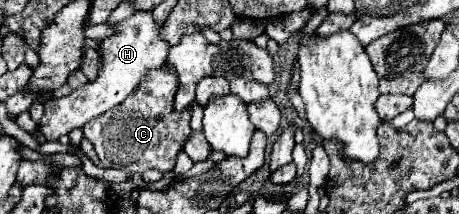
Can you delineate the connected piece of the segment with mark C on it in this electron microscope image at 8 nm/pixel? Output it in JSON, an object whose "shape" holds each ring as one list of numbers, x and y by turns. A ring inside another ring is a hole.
{"shape":[[164,62,160,68,148,70,138,88,120,106,108,110,108,114,102,114,100,118,94,118,82,128,84,136,92,142,102,168,116,168,128,174,142,174,150,168,170,172,174,168,178,152,192,134,192,108,182,112,174,110,178,86,180,82,176,72]]}

